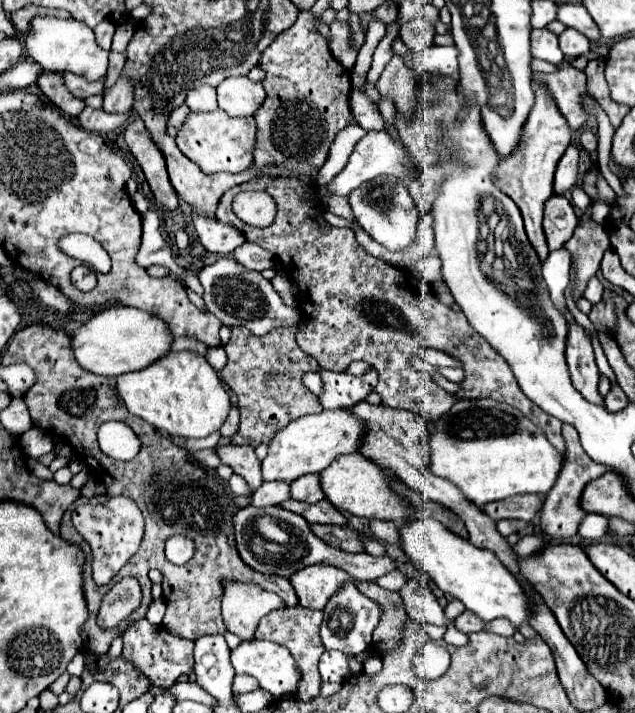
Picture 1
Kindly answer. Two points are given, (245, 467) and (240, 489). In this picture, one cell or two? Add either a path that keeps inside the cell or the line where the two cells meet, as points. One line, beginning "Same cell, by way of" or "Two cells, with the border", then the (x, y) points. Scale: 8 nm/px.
Two cells, with the border (234, 474), (238, 474), (240, 475), (240, 477), (243, 477), (247, 481), (247, 484), (250, 487), (252, 487), (253, 490)

